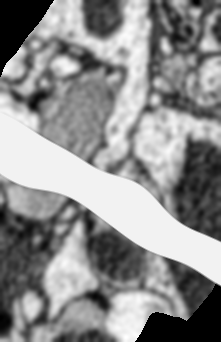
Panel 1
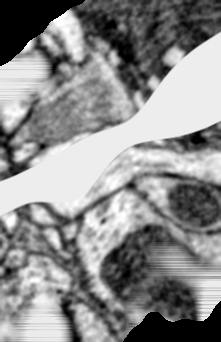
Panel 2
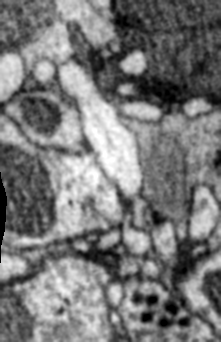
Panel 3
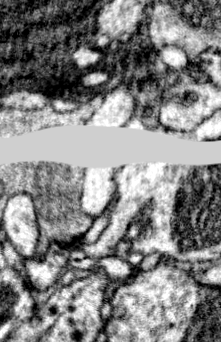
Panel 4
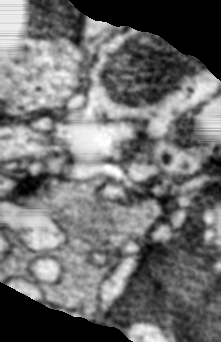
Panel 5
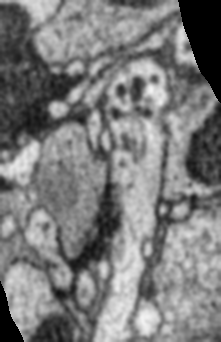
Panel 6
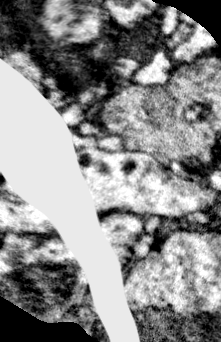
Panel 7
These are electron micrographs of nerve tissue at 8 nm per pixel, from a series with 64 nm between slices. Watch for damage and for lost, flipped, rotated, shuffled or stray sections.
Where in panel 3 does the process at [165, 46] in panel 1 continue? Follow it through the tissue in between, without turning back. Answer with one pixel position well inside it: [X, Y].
[150, 271]

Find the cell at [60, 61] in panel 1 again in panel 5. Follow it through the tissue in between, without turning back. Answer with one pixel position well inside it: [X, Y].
[39, 233]

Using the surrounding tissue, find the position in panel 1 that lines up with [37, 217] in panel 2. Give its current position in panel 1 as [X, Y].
[153, 72]

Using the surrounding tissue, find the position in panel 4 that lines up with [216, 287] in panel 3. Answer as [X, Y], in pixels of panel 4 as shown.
[4, 293]

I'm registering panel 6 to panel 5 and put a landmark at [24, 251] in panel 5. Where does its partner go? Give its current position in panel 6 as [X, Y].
[19, 247]

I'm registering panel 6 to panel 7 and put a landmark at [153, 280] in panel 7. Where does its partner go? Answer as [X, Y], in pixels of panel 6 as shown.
[215, 226]

